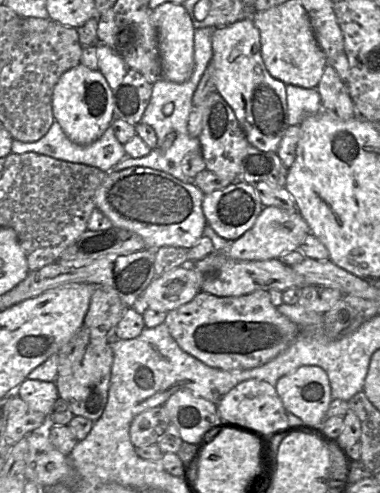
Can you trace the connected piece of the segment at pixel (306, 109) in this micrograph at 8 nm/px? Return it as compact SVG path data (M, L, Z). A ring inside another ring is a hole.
M288 84L286 85L286 98L290 126L299 125L306 116L323 110L316 87L302 88Z

